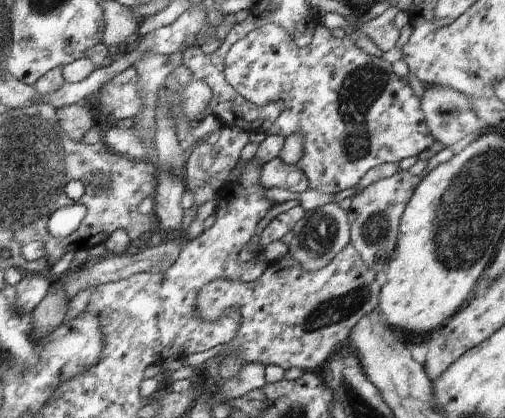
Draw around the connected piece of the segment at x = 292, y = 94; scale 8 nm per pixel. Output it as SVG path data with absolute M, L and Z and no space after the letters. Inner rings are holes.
M270 23L238 41L225 60L224 74L228 83L246 100L260 106L278 101L287 104L284 113L265 135L304 135L307 149L297 165L307 173L312 190L336 194L354 189L374 168L418 156L436 141L426 122L421 99L416 97L405 78L394 73L389 60L374 57L356 45L358 37L362 36L364 33L358 29L342 39L336 39L328 27L318 25L313 43L308 48L300 48L288 29Z

